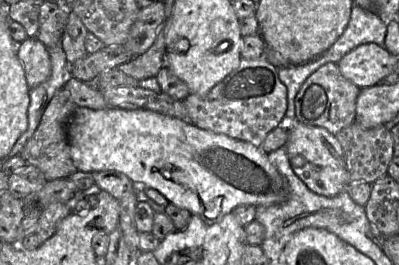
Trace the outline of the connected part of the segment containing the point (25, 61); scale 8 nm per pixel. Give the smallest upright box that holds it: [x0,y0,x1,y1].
[18,37,51,90]

